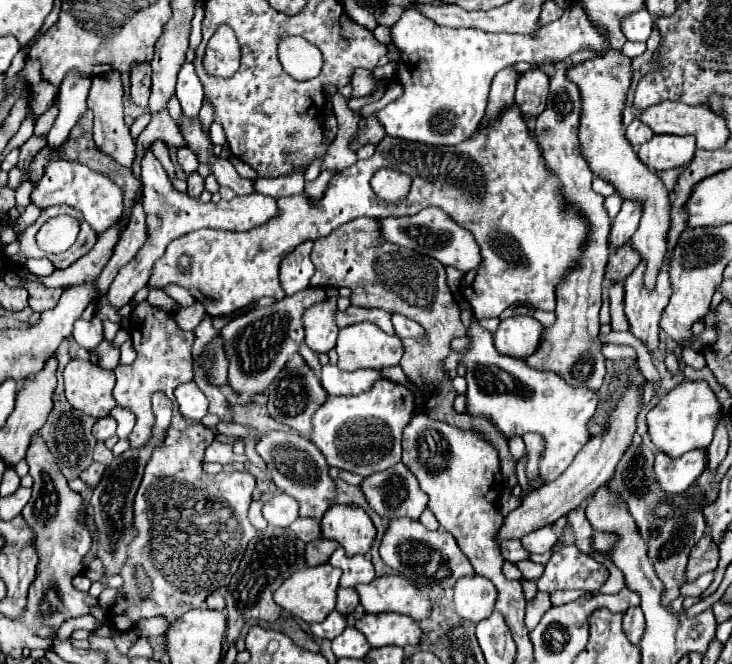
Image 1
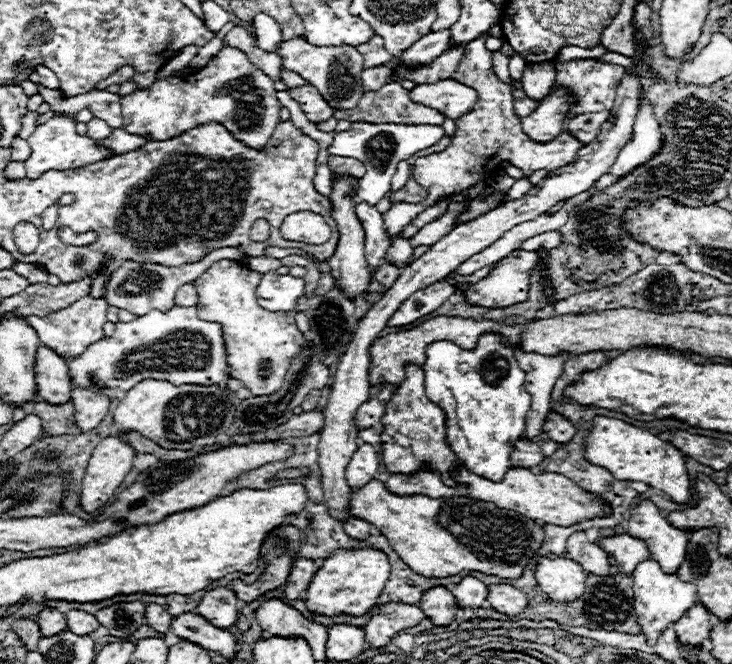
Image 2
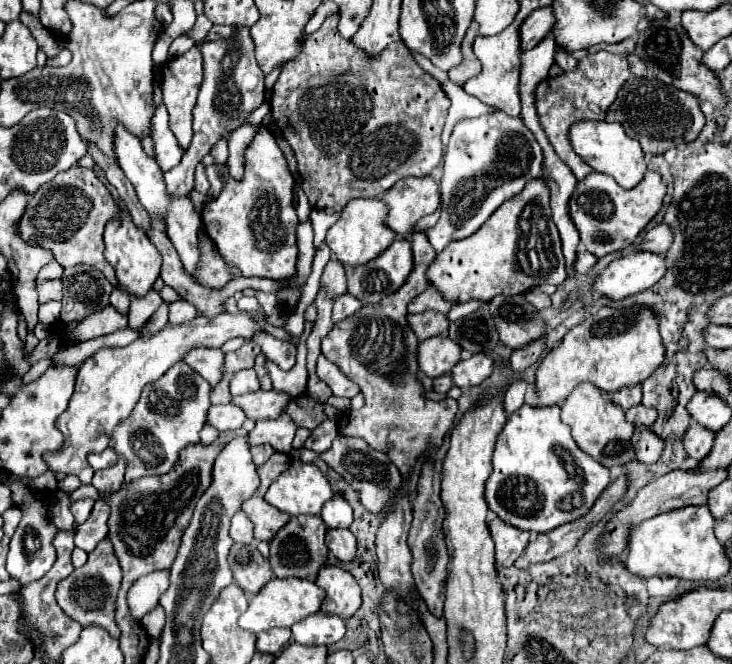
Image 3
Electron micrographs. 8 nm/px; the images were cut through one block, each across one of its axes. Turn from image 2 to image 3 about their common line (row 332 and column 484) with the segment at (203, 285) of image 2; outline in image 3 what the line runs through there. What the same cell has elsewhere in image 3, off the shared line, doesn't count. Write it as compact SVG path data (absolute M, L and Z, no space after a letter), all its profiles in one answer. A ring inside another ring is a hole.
M530 180L524 190L514 196L512 200L506 200L490 218L486 224L482 224L482 228L472 234L470 238L458 240L458 242L450 242L442 254L438 254L434 258L434 262L428 266L426 270L426 278L428 282L452 304L464 304L470 300L482 300L488 302L498 294L506 294L506 296L514 296L514 294L524 294L530 288L542 284L542 282L552 282L554 286L562 284L568 274L566 274L566 264L564 264L564 256L562 256L562 244L560 244L560 236L556 230L556 224L552 222L552 212L550 212L550 190L546 186L544 180ZM536 204L544 210L544 216L548 218L548 230L550 230L550 238L552 238L552 252L556 254L556 268L546 276L546 278L538 278L538 276L528 276L518 268L516 262L516 248L518 248L518 238L520 238L520 214L526 206Z

